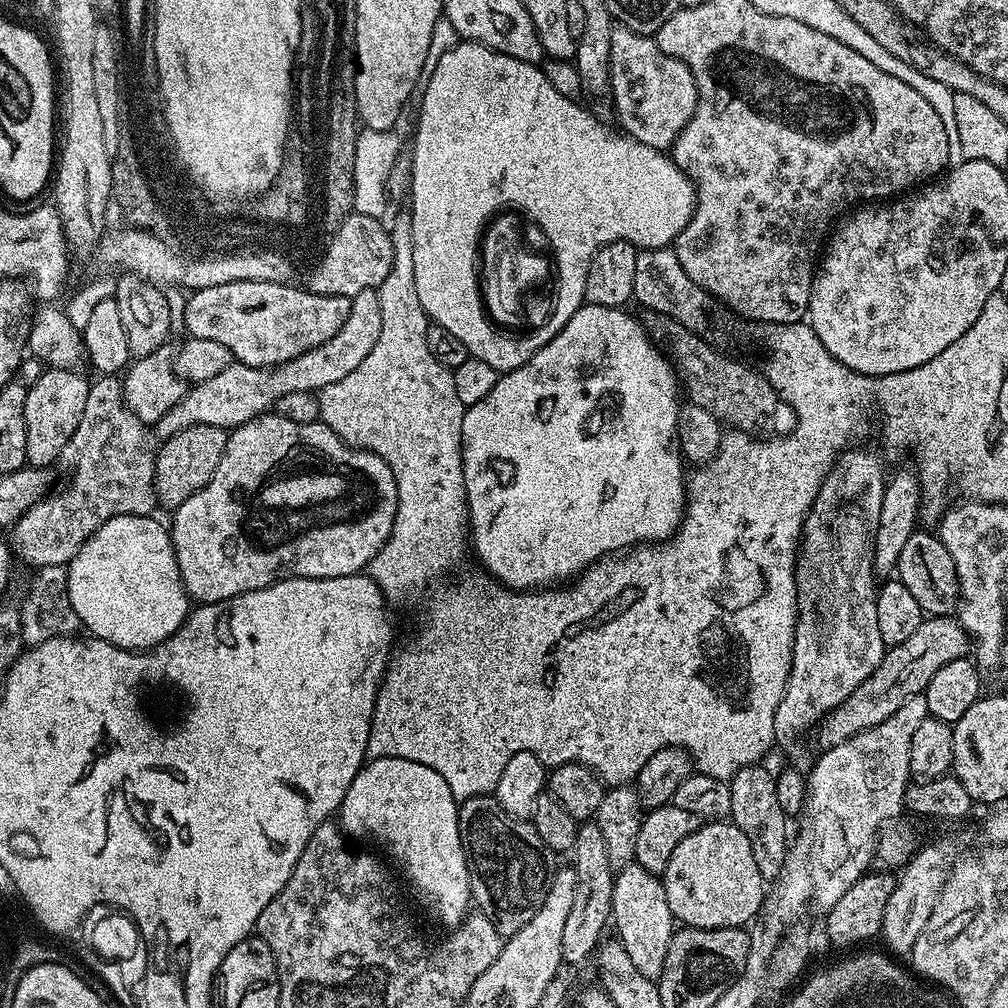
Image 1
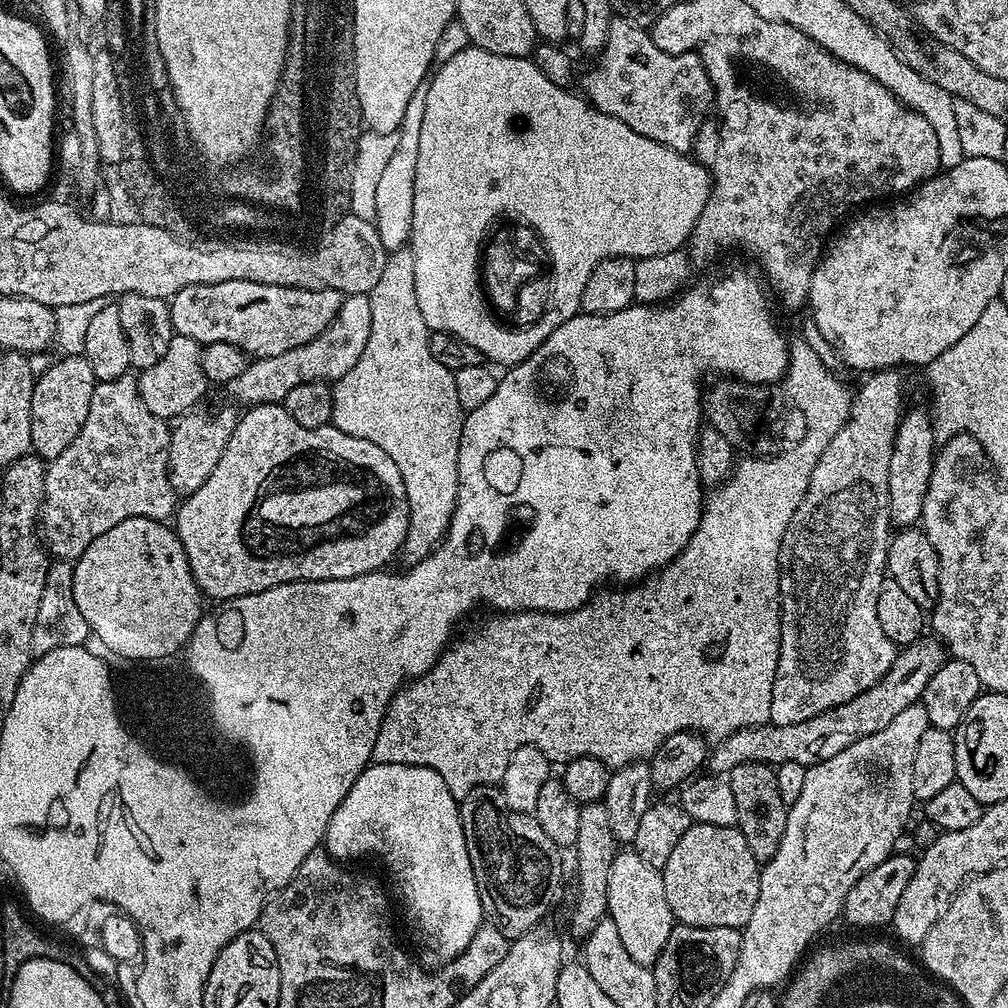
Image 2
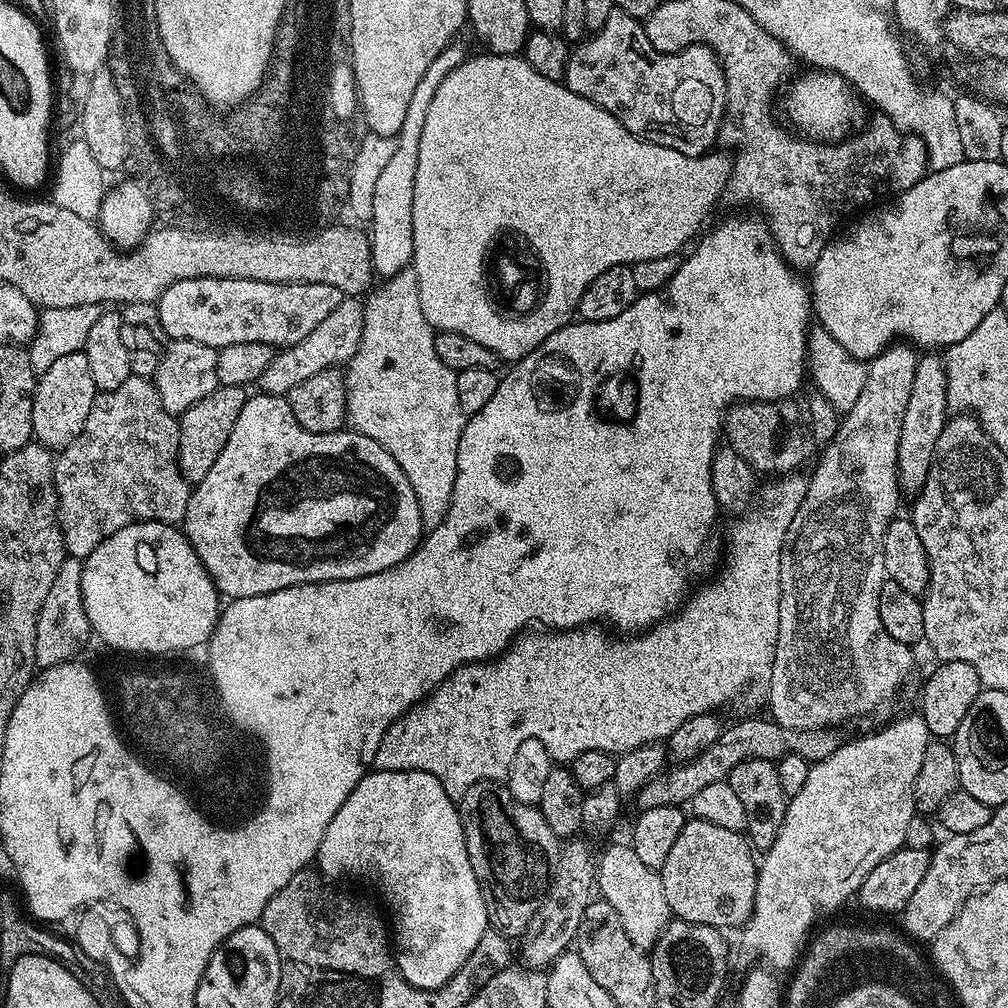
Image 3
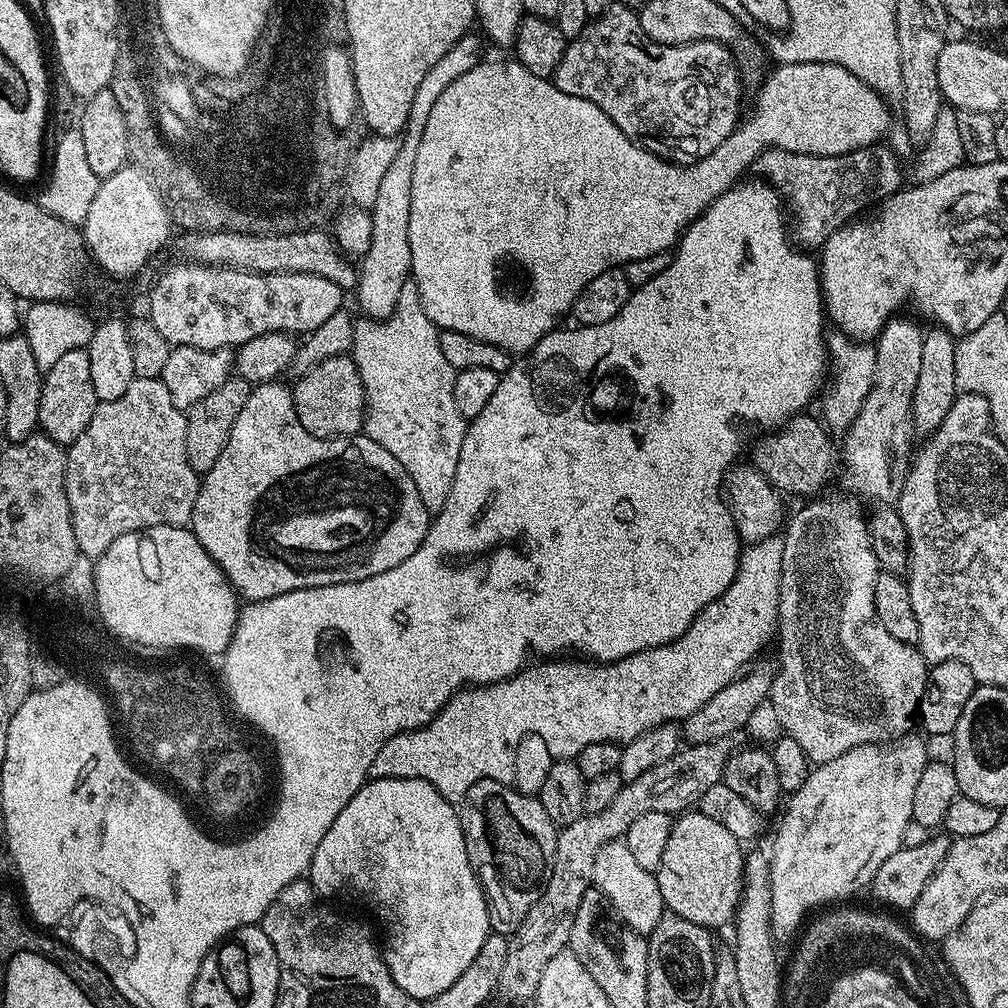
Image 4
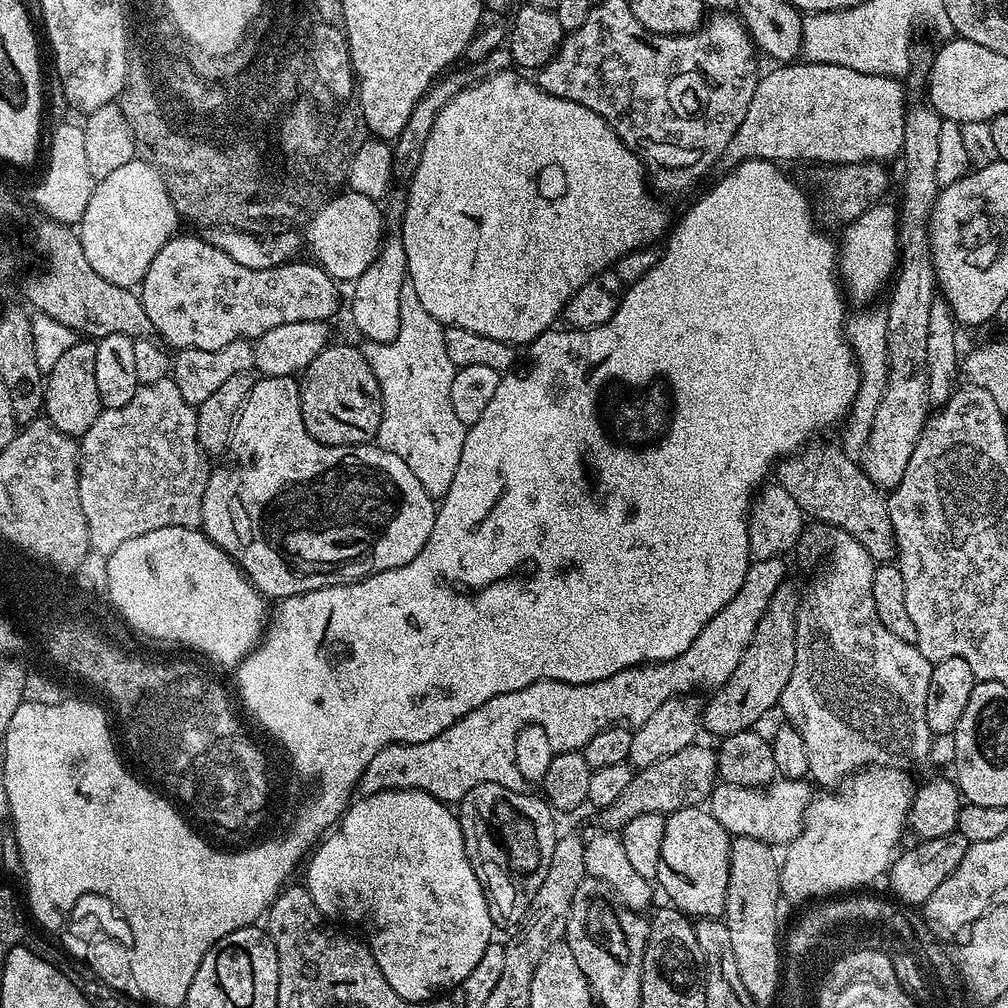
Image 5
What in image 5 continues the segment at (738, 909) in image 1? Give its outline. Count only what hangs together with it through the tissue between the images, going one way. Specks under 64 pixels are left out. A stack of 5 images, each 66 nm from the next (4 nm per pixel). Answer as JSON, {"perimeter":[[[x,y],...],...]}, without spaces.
{"perimeter":[[[697,806],[669,812],[666,834],[662,834],[662,858],[658,858],[655,883],[668,895],[667,903],[689,918],[720,918],[726,906],[726,890],[730,878],[730,846],[728,831],[707,807]]]}

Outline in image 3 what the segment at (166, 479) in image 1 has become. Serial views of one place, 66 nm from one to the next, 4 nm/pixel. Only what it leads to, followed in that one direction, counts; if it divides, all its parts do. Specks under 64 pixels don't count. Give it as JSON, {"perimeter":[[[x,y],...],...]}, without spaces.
{"perimeter":[[[221,384],[178,417],[178,466],[189,485],[202,482],[202,478],[210,474],[210,466],[218,462],[218,454],[222,454],[222,446],[226,446],[226,438],[230,438],[230,430],[234,430],[234,422],[238,422],[238,414],[242,414],[242,406],[246,406],[248,398],[249,393],[244,388]]]}

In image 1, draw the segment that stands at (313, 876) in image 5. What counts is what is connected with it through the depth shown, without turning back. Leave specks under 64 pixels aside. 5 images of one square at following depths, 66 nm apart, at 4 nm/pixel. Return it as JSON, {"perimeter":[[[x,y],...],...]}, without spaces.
{"perimeter":[[[379,756],[376,760],[368,760],[358,770],[354,782],[350,782],[350,790],[346,790],[346,798],[338,805],[338,812],[339,827],[353,841],[369,840],[370,843],[377,844],[381,848],[379,851],[393,865],[396,863],[404,871],[405,878],[432,903],[432,908],[436,911],[437,918],[445,924],[445,929],[451,930],[464,921],[473,898],[468,859],[460,837],[460,809],[454,794],[450,794],[450,786],[446,786],[446,778],[442,778],[438,770],[430,770],[430,766],[422,766],[406,758]]]}

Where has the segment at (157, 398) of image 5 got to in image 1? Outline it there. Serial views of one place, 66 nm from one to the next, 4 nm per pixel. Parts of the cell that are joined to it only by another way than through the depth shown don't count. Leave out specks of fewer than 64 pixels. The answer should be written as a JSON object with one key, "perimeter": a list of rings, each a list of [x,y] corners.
{"perimeter":[[[100,374],[88,385],[86,407],[82,410],[82,422],[74,430],[74,438],[66,442],[58,461],[59,467],[68,471],[69,484],[61,492],[53,491],[39,500],[10,528],[10,547],[17,557],[32,564],[33,569],[42,566],[67,565],[82,550],[82,546],[110,518],[115,516],[151,516],[157,511],[158,501],[154,474],[156,452],[151,431],[132,413],[124,401],[124,382],[116,374]]]}

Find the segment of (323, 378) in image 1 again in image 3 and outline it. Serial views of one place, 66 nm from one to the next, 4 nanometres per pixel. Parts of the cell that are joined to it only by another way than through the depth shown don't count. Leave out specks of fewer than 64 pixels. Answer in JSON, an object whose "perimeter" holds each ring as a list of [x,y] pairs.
{"perimeter":[[[346,298],[342,302],[338,302],[338,306],[331,314],[316,329],[310,330],[310,334],[306,334],[306,338],[302,338],[302,342],[292,344],[289,348],[281,348],[273,355],[270,366],[266,366],[266,370],[262,370],[260,375],[259,391],[268,392],[272,396],[287,396],[294,386],[298,386],[299,383],[305,382],[308,378],[313,378],[320,371],[339,369],[341,366],[347,365],[348,361],[354,358],[354,354],[362,342],[363,325],[364,305],[359,299]]]}

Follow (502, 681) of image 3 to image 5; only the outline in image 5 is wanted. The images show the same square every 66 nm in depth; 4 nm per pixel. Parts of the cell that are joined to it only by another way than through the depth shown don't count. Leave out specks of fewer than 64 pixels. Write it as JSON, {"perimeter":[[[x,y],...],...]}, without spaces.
{"perimeter":[[[777,558],[749,563],[742,590],[702,626],[698,638],[678,658],[627,668],[598,682],[568,684],[539,680],[517,692],[498,694],[470,710],[470,714],[442,730],[442,734],[430,738],[430,742],[391,744],[378,750],[370,758],[370,766],[362,770],[359,791],[369,796],[391,788],[417,788],[449,806],[459,802],[474,786],[486,782],[518,792],[522,781],[514,762],[514,749],[518,734],[527,725],[542,727],[553,753],[579,751],[590,738],[613,724],[641,724],[667,700],[692,694],[695,688],[719,688],[734,674],[734,666],[742,662],[742,654],[754,638],[756,623],[766,606],[770,606],[774,590],[785,583],[784,562]]]}

